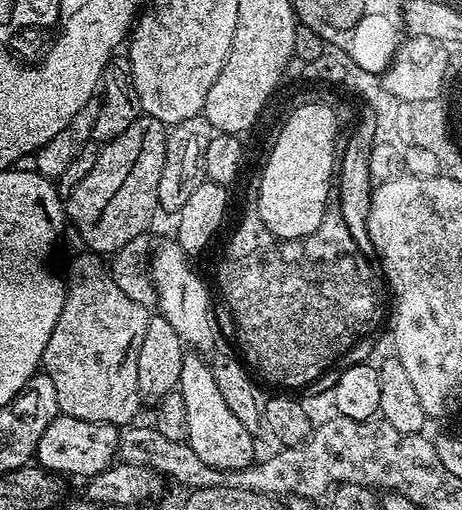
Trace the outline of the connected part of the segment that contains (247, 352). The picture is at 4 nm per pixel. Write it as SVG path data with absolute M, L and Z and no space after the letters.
M249 190L245 200L249 209L238 222L217 264L217 288L233 315L244 363L258 377L261 375L267 383L274 384L277 390L301 388L304 384L315 383L352 344L359 343L380 322L381 304L377 299L386 295L387 285L375 268L373 273L371 260L360 252L351 238L337 202L330 203L323 222L319 222L310 236L284 240L263 226L263 218L253 207L257 203L256 191Z

